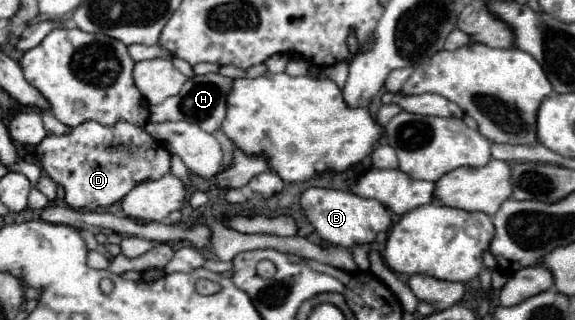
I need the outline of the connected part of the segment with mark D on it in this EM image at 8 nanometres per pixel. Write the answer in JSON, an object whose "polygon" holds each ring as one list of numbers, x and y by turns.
{"polygon":[[118,120,114,126,82,122,64,136,48,134,36,146,44,172,64,188,64,202,74,210,96,210,120,202,138,182,158,180,170,170,170,152,160,146,144,126]]}

